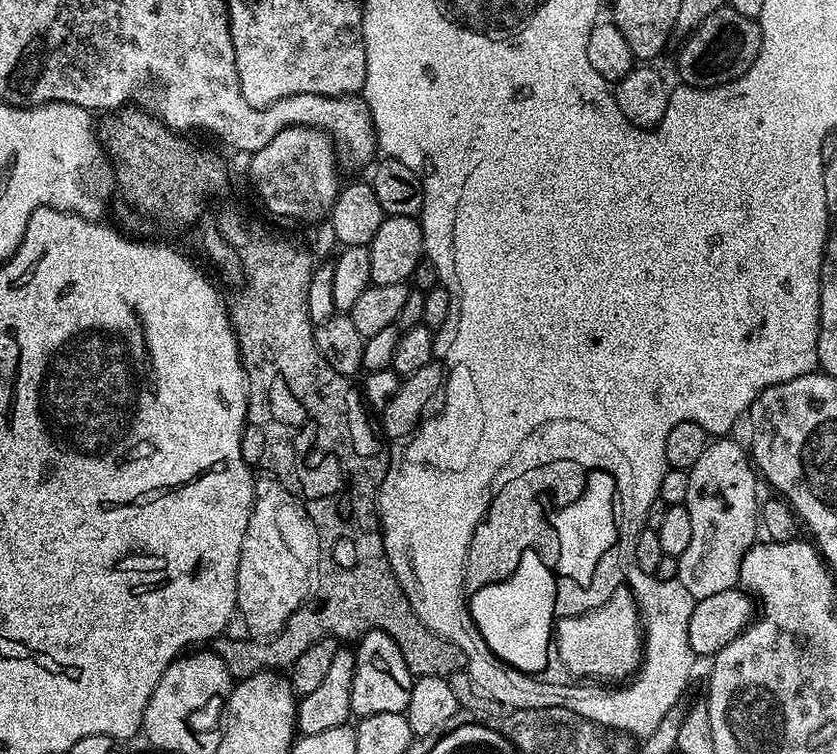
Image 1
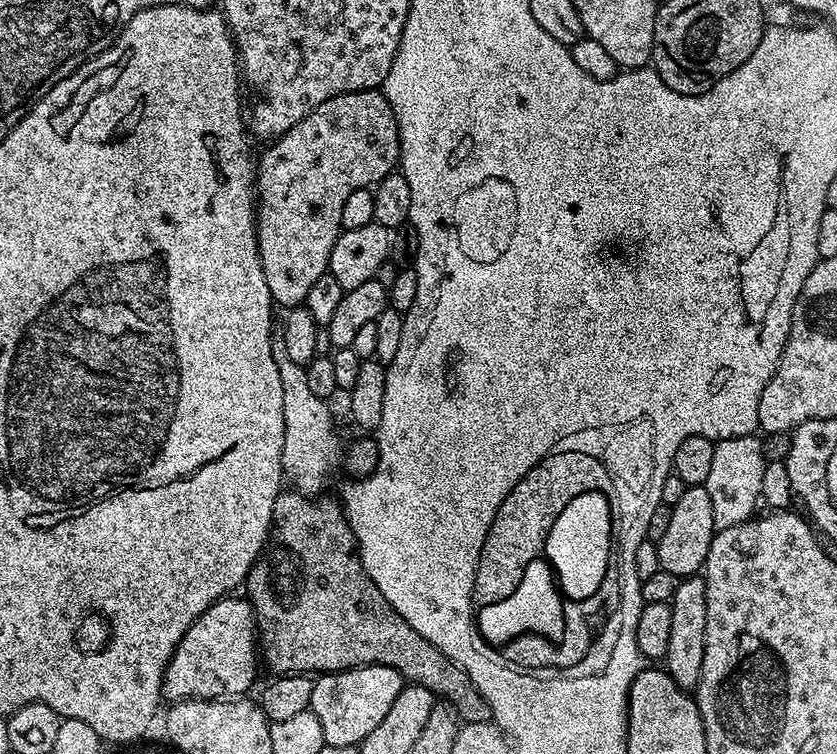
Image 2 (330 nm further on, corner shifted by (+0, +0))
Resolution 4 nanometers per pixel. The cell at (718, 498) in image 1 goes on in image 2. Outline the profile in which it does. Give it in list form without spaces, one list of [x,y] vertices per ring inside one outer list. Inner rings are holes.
[[[738,434],[729,440],[714,443],[714,459],[706,487],[710,494],[710,506],[714,506],[714,526],[718,530],[740,524],[755,513],[752,511],[760,500],[762,470],[766,463],[759,438],[756,434]]]

